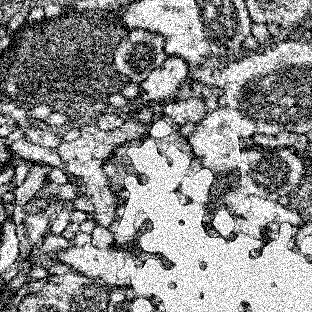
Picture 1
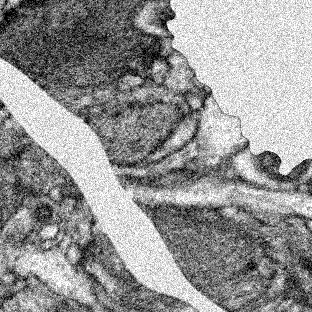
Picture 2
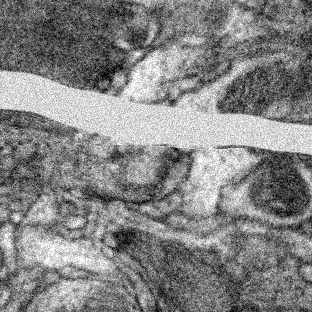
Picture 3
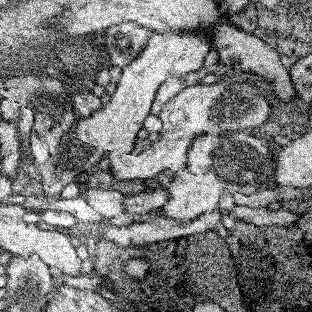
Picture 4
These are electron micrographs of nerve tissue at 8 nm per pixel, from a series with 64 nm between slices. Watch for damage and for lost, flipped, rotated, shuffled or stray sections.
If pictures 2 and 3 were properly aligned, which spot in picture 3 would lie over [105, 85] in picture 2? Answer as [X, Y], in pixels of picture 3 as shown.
[64, 132]

